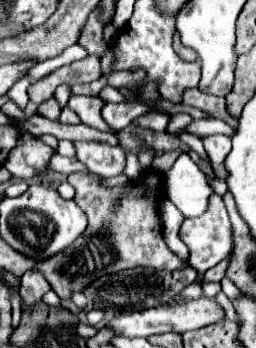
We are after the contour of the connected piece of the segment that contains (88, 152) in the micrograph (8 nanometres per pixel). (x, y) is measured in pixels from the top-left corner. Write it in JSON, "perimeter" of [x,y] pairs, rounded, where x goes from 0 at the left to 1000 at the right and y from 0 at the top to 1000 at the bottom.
{"perimeter":[[[285,408],[301,460],[340,477],[348,494],[402,511],[465,506],[488,483],[488,431],[402,408]]]}

